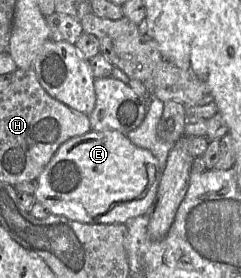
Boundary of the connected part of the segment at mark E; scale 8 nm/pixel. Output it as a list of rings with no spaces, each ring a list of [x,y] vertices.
[[[116,130],[93,131],[61,144],[38,177],[34,193],[50,214],[81,223],[126,223],[150,213],[155,201],[161,169],[147,149],[134,145]]]

